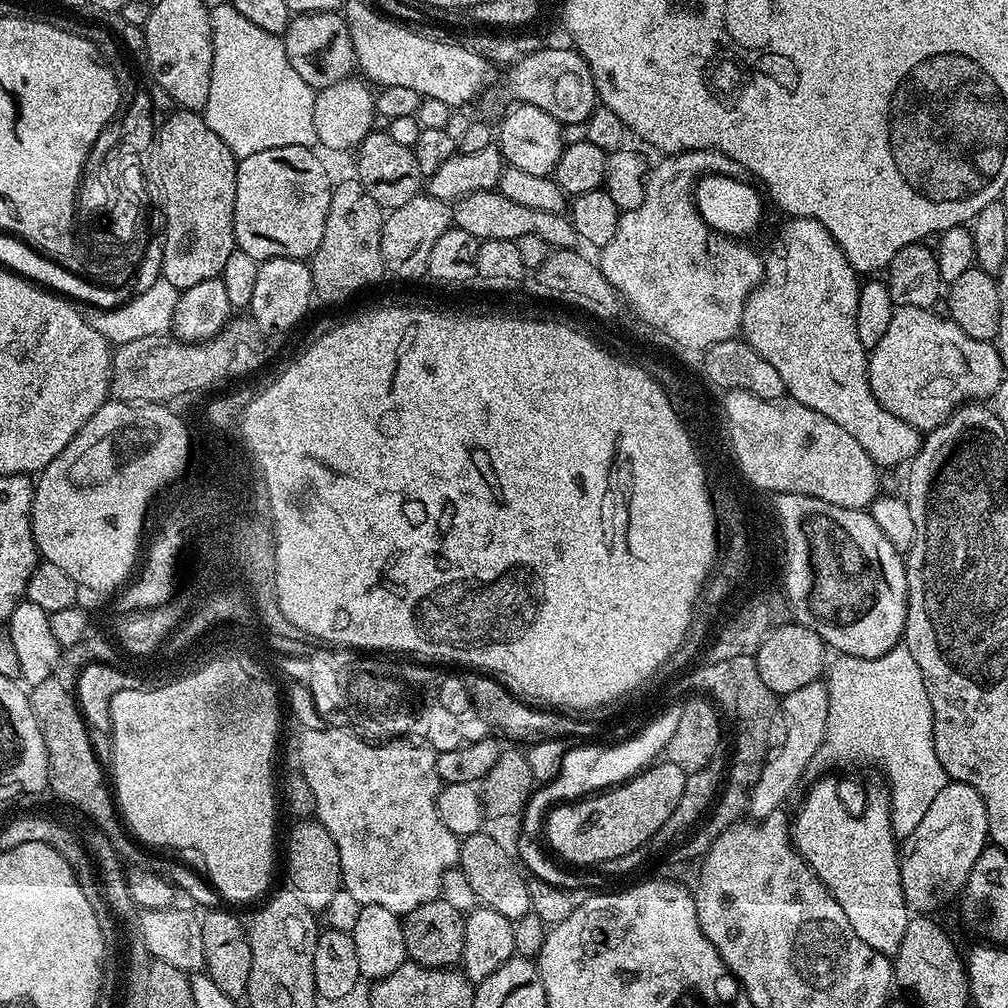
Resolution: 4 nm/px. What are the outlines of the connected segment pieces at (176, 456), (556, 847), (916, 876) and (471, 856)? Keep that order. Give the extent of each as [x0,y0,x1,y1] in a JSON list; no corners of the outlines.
[[32,399,187,593],[546,762,688,866],[900,780,990,914],[458,830,532,922]]

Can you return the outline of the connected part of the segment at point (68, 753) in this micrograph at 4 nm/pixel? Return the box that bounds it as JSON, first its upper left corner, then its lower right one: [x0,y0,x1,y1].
[29,675,141,858]

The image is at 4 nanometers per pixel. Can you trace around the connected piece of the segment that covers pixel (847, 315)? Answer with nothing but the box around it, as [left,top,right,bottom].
[740,216,922,469]

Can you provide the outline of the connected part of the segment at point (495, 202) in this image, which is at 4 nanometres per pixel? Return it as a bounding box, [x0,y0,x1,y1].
[452,190,578,249]

